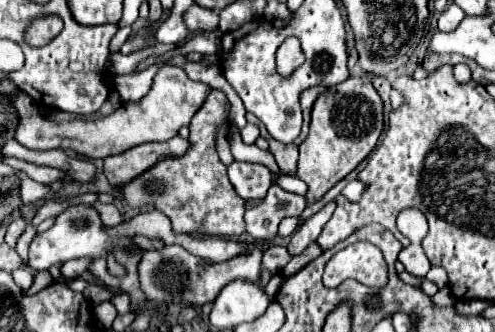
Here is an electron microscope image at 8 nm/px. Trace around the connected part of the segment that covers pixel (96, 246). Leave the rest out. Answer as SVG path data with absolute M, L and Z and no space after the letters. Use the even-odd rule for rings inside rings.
M81 203L81 205L71 205L71 207L67 207L63 213L59 213L59 217L55 219L55 225L53 225L49 231L45 231L45 233L41 233L41 235L37 235L37 237L33 239L33 243L31 243L31 247L29 247L29 265L31 265L33 269L37 269L37 271L43 271L43 269L49 269L51 265L65 263L65 261L69 261L69 259L89 257L91 263L89 263L89 267L87 267L87 271L89 271L93 277L97 277L107 289L121 289L121 291L125 291L125 293L131 297L131 313L137 315L137 313L145 307L145 303L147 303L147 297L145 297L145 293L143 293L141 287L139 287L139 273L137 273L137 265L139 265L139 259L141 259L141 253L143 253L143 251L133 243L131 237L127 237L127 235L107 235L105 225L103 225L99 213L97 213L91 205ZM75 217L85 217L85 219L89 221L89 227L83 229L83 231L73 229L73 227L71 227L71 221L73 221ZM109 253L115 255L115 259L121 261L121 263L127 267L127 271L129 271L129 275L127 275L125 279L121 279L119 283L111 283L111 275L107 273L105 261L107 261L107 255L109 255Z

